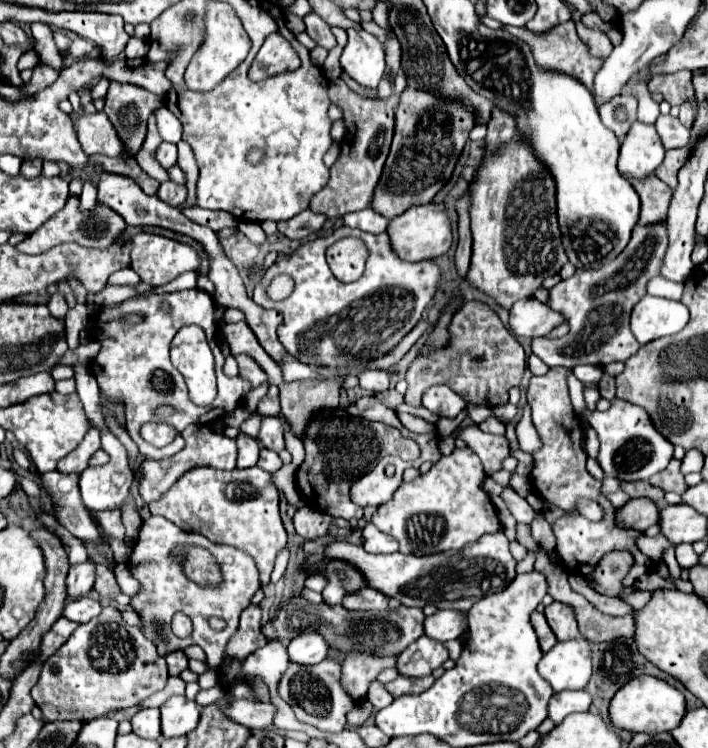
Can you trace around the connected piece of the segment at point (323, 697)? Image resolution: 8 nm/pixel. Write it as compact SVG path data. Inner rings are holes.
M322 660L318 666L294 666L290 664L286 674L280 680L278 694L286 700L300 722L312 724L322 732L342 732L346 726L346 714L356 706L356 702L340 686L340 664L336 660ZM308 684L314 684L314 690L308 690Z

